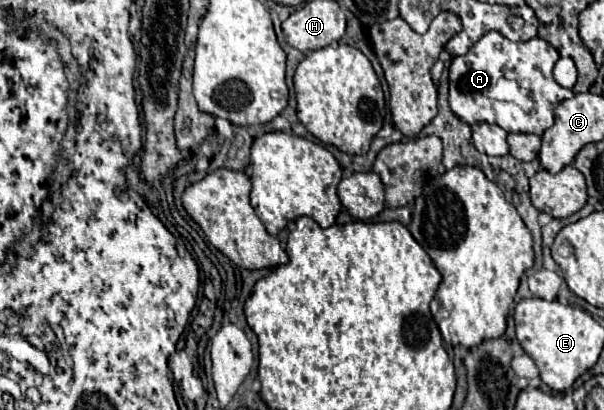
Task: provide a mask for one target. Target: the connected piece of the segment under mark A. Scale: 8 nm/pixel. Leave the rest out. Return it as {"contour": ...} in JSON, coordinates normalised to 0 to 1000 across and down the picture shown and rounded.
{"contour":[[[810,76],[773,124],[773,134],[747,149],[747,271],[773,305],[820,300],[839,324],[899,329],[899,320],[916,305],[916,266],[952,232],[916,193],[916,159],[922,144],[925,129],[919,115],[892,90],[849,105],[826,76]]]}

